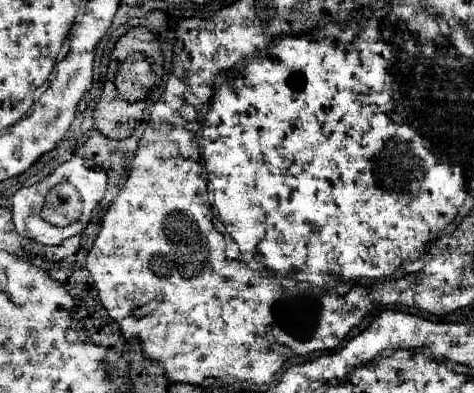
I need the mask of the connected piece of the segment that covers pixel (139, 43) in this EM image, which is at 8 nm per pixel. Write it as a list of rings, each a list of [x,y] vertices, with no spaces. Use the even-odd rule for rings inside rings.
[[[133,27],[123,37],[119,37],[119,41],[113,47],[111,61],[119,63],[119,61],[127,59],[133,51],[145,53],[149,57],[149,61],[157,63],[157,71],[161,71],[163,53],[161,53],[161,47],[159,47],[157,39],[153,37],[153,33],[149,29],[145,29],[145,27]]]

